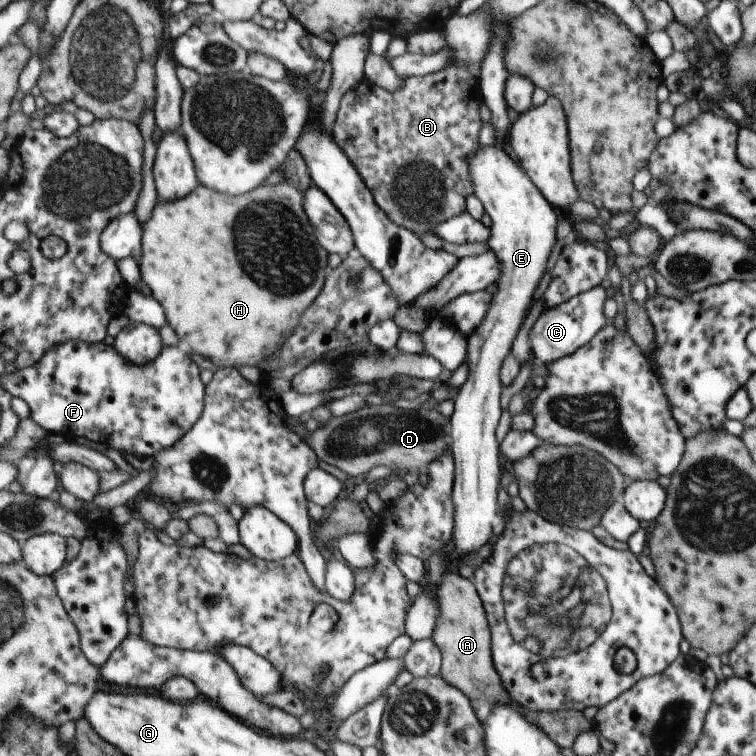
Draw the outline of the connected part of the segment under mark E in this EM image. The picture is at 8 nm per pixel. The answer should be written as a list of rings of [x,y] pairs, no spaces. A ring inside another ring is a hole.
[[[499,146],[481,147],[468,159],[468,171],[474,185],[474,195],[479,199],[483,211],[489,216],[490,235],[487,246],[501,264],[501,278],[497,280],[495,300],[491,300],[491,316],[483,320],[483,328],[479,332],[473,332],[467,338],[467,380],[457,390],[455,396],[455,410],[449,422],[449,448],[454,459],[454,484],[451,498],[455,508],[455,520],[453,528],[453,540],[455,555],[466,556],[476,554],[479,546],[485,544],[485,540],[491,536],[491,522],[497,514],[497,502],[495,502],[495,490],[499,484],[499,458],[497,458],[497,440],[495,440],[495,426],[499,420],[499,368],[507,352],[511,350],[511,342],[527,314],[531,296],[535,292],[535,286],[539,278],[545,272],[545,262],[553,250],[555,242],[555,214],[553,208],[545,202],[546,197],[539,194],[539,190],[529,182],[529,178],[519,170],[519,166],[499,150]]]

